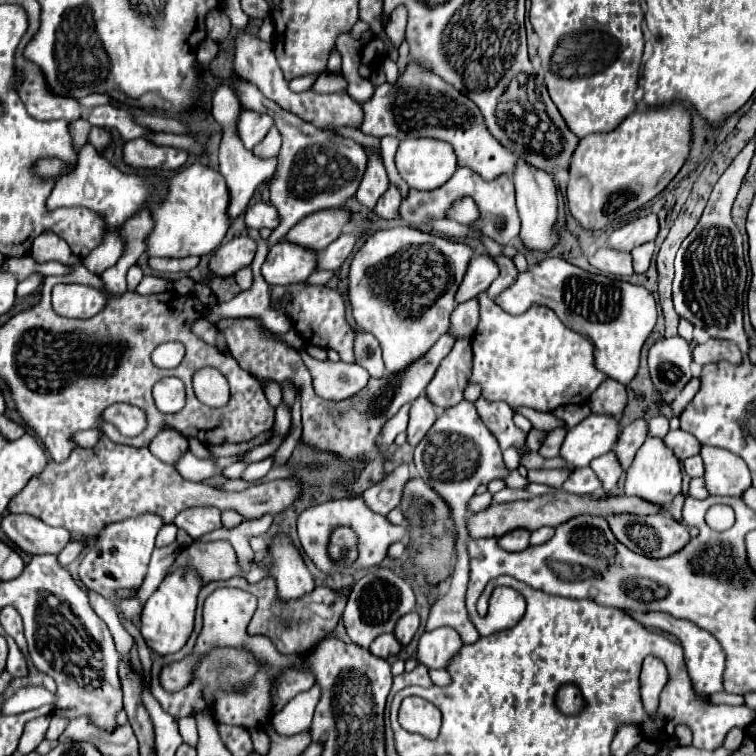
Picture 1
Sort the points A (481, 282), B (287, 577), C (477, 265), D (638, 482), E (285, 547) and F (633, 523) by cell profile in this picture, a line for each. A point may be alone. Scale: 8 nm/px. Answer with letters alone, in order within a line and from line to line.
A C
B E
D
F

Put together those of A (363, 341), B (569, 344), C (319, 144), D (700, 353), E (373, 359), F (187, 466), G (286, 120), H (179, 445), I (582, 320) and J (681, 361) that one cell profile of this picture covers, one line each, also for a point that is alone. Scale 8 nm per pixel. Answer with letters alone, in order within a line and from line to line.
A E
B
C G
D
F
H
I
J

